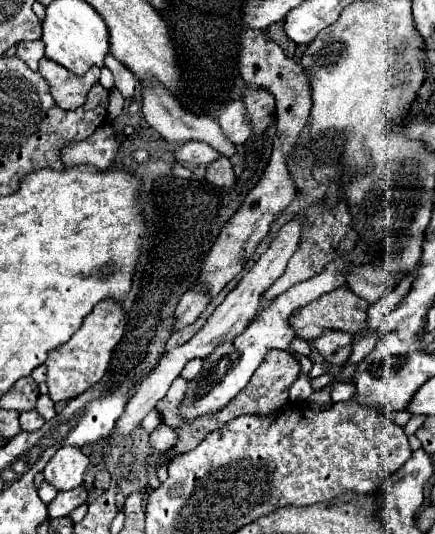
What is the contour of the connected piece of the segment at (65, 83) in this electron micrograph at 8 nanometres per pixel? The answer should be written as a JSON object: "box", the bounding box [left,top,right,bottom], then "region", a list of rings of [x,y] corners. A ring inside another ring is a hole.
{"box":[38,58,100,110],"region":[[[48,58],[40,60],[38,72],[48,80],[52,98],[64,110],[72,110],[72,108],[82,106],[86,102],[86,94],[90,92],[90,88],[100,80],[98,68],[92,68],[84,78],[80,78]]]}

